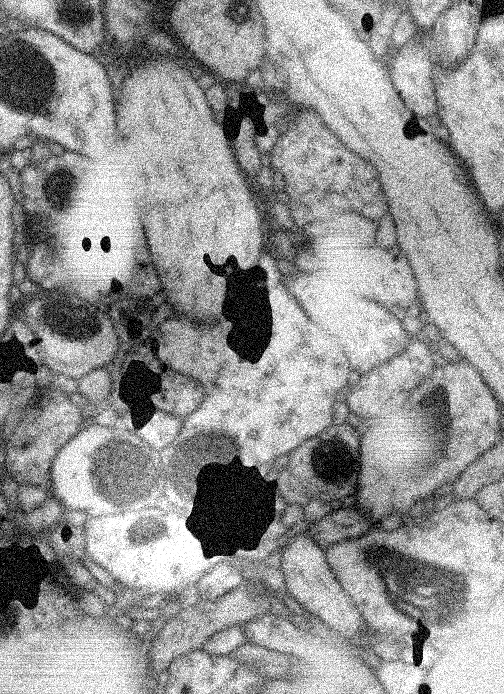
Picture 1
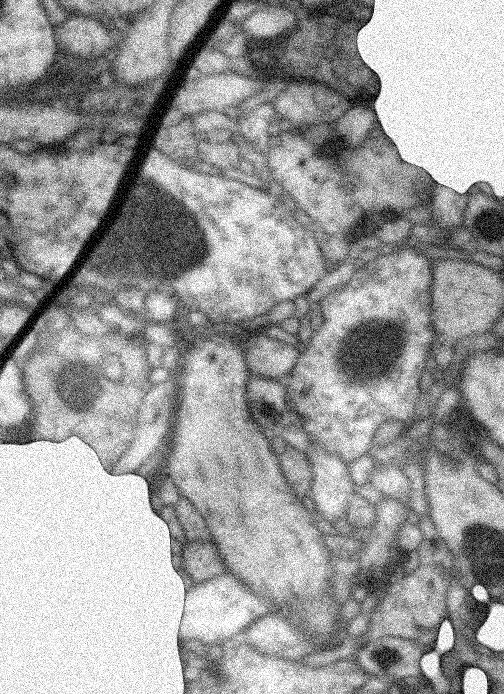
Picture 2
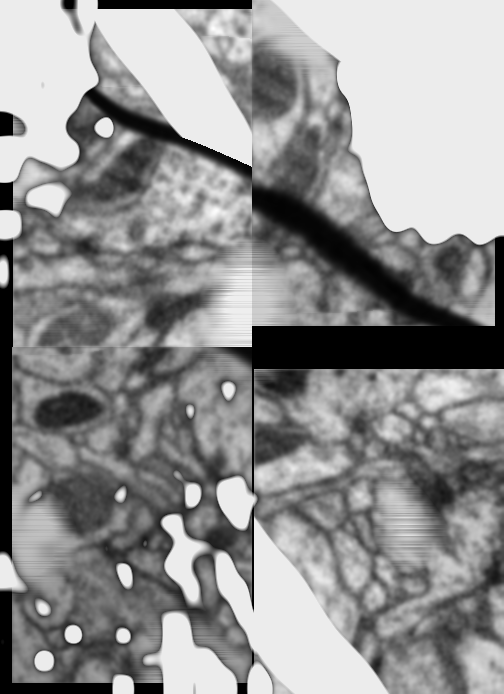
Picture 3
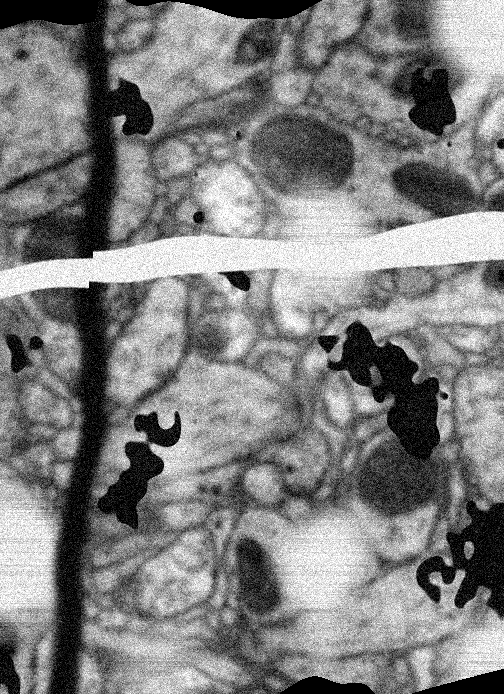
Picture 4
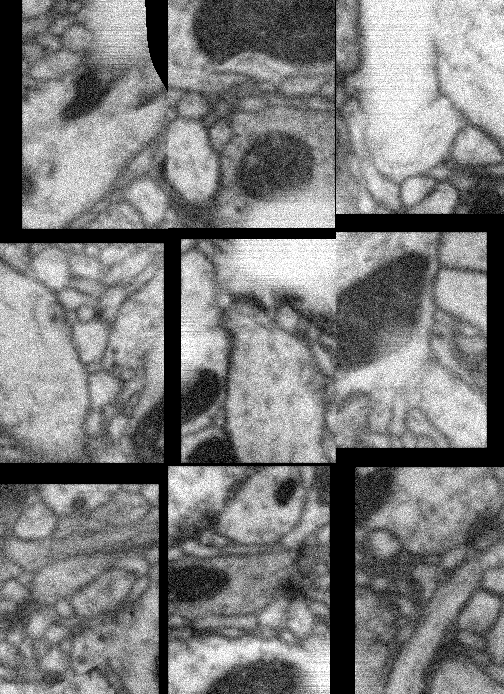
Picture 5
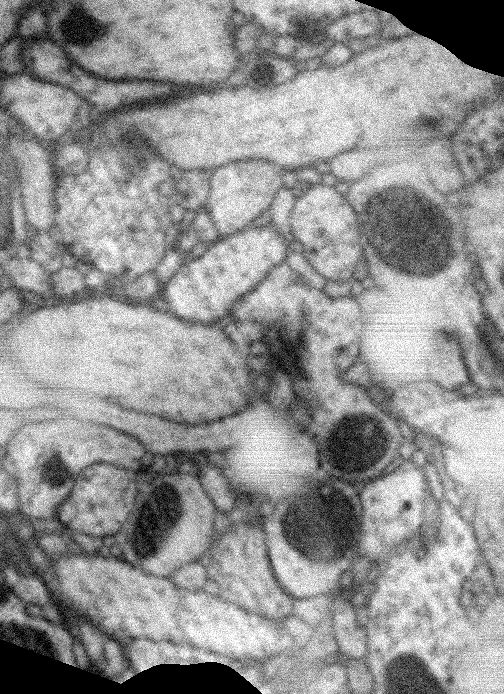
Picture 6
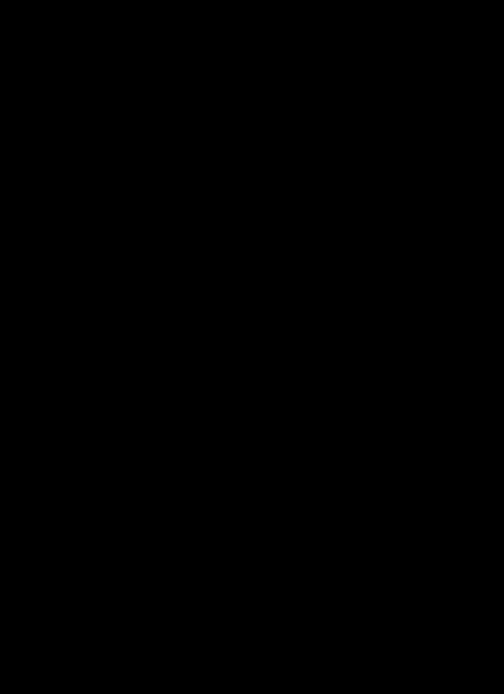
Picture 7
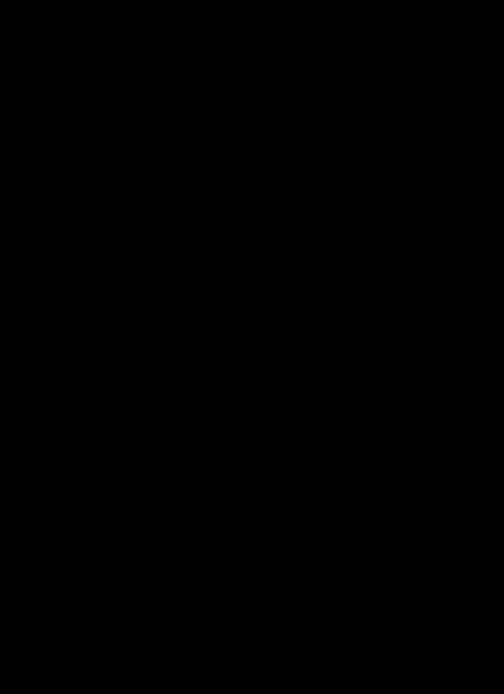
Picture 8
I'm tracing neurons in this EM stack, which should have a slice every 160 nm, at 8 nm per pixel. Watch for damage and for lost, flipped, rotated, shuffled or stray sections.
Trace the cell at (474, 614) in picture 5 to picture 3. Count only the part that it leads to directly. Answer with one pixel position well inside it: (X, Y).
(472, 281)

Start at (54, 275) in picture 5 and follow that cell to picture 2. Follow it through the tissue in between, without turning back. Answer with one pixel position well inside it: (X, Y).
(331, 487)

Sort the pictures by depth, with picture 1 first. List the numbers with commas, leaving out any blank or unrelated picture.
1, 6, 4, 3, 2, 5

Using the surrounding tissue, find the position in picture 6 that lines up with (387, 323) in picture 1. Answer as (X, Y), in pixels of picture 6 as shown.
(276, 212)

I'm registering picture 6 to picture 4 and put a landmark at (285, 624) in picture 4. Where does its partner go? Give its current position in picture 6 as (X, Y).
(149, 592)

